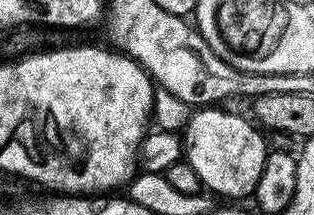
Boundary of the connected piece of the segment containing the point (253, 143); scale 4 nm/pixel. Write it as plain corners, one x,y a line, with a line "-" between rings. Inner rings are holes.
205,107
191,116
184,130
185,160
211,194
249,198
256,183
260,183
260,171
264,171
268,146
261,137
263,134
247,121
234,113
225,113
222,107

